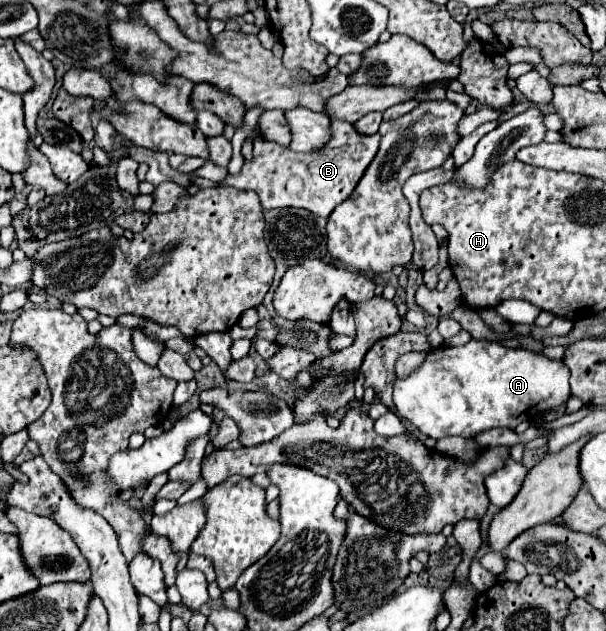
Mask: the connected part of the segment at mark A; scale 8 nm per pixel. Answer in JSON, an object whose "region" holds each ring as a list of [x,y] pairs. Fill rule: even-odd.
{"region":[[[471,339],[469,343],[465,345],[459,345],[459,347],[439,347],[439,349],[433,349],[427,353],[427,359],[425,363],[415,369],[407,379],[397,379],[395,381],[395,387],[393,387],[393,403],[399,411],[399,415],[407,421],[411,421],[411,425],[423,433],[425,437],[435,437],[435,439],[443,439],[447,435],[459,435],[459,437],[465,437],[465,439],[471,439],[475,437],[477,433],[481,431],[487,431],[487,429],[493,429],[493,427],[509,427],[509,429],[515,429],[515,425],[521,421],[521,419],[529,419],[529,417],[535,417],[547,409],[555,409],[559,407],[565,399],[569,397],[569,367],[565,367],[565,361],[563,359],[549,359],[545,357],[543,353],[535,353],[535,351],[529,351],[529,349],[523,349],[523,347],[505,347],[501,343],[491,343],[491,341],[475,341]]]}

